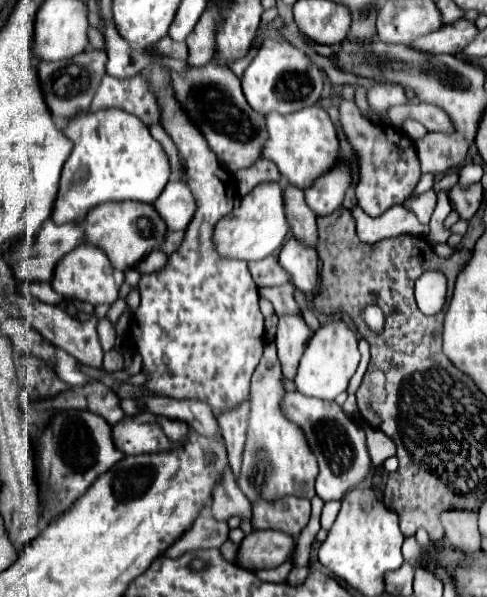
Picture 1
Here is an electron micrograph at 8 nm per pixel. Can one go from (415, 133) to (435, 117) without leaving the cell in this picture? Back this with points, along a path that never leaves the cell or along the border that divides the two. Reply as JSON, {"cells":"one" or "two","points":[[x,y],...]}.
{"cells":"two","points":[[401,127],[403,125],[403,122],[407,118],[412,118],[420,121],[420,123],[422,123],[422,125],[426,127],[427,132]]}

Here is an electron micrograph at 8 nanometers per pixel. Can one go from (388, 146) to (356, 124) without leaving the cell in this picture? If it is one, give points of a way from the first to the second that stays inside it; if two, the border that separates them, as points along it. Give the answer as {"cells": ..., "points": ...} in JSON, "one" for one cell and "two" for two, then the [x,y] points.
{"cells":"one","points":[[374,133]]}

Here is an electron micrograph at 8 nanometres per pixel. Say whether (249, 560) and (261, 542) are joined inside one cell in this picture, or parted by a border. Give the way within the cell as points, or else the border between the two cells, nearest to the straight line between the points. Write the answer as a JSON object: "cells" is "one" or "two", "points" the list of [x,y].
{"cells":"one","points":[[256,551]]}

